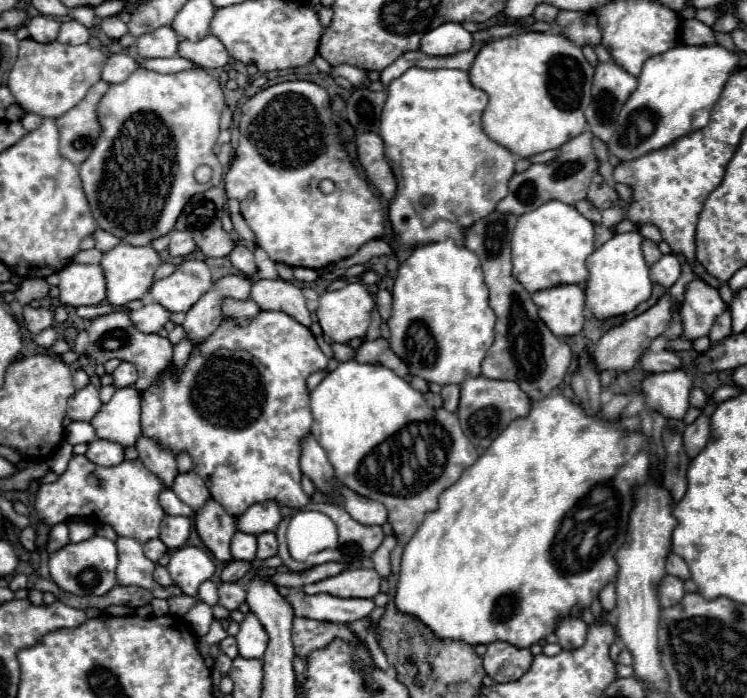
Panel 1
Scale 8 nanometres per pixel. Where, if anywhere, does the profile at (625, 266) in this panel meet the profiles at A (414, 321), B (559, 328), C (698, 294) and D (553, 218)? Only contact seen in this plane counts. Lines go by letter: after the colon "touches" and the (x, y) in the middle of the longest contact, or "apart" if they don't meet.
A: apart
B: touches (584, 299)
C: apart
D: touches (586, 265)

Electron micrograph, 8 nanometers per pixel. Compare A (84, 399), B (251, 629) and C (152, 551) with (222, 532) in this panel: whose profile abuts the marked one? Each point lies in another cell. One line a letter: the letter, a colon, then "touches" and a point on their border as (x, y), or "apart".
A: apart
B: apart
C: apart

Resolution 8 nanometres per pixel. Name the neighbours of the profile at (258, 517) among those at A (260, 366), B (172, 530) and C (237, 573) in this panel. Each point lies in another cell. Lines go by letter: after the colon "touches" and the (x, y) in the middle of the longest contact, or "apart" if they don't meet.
A: touches (261, 502)
B: apart
C: apart

